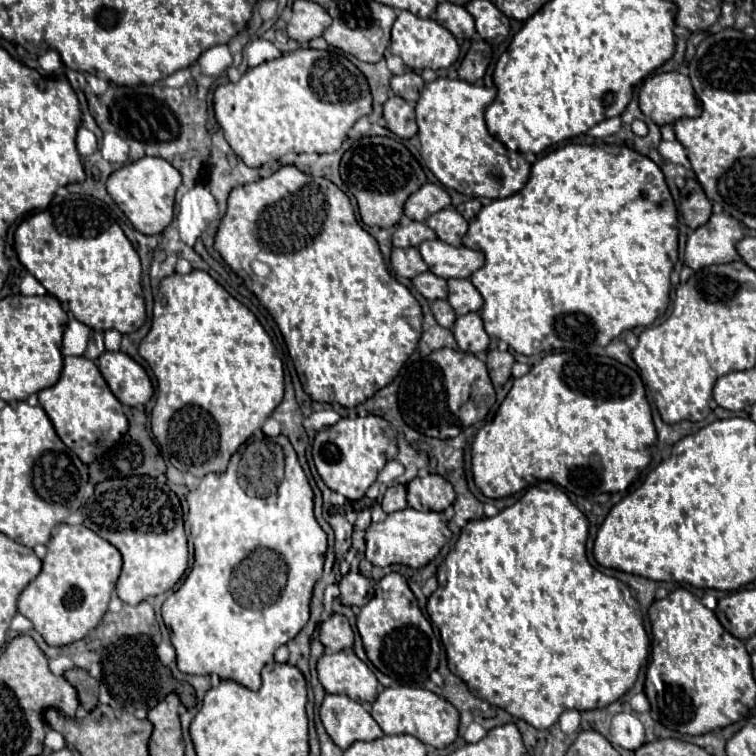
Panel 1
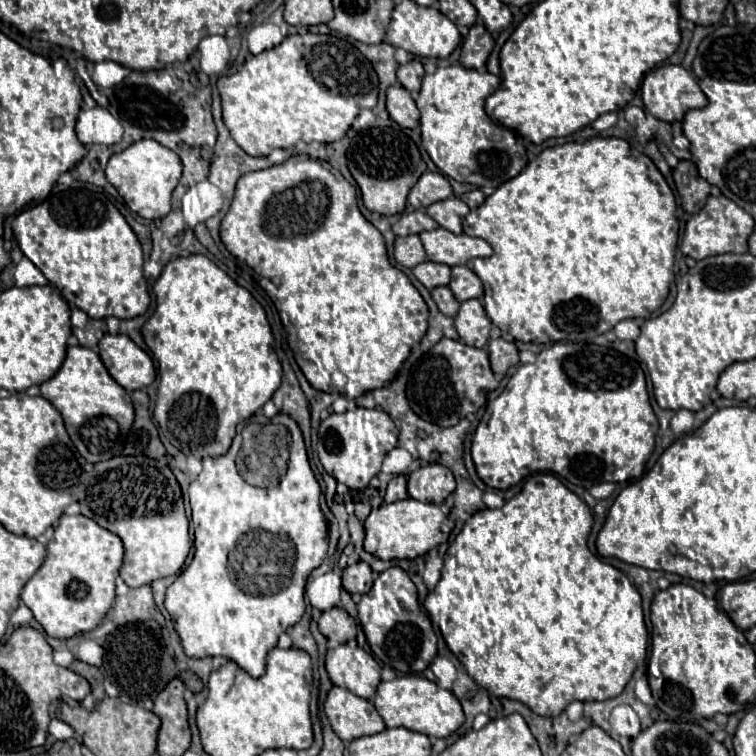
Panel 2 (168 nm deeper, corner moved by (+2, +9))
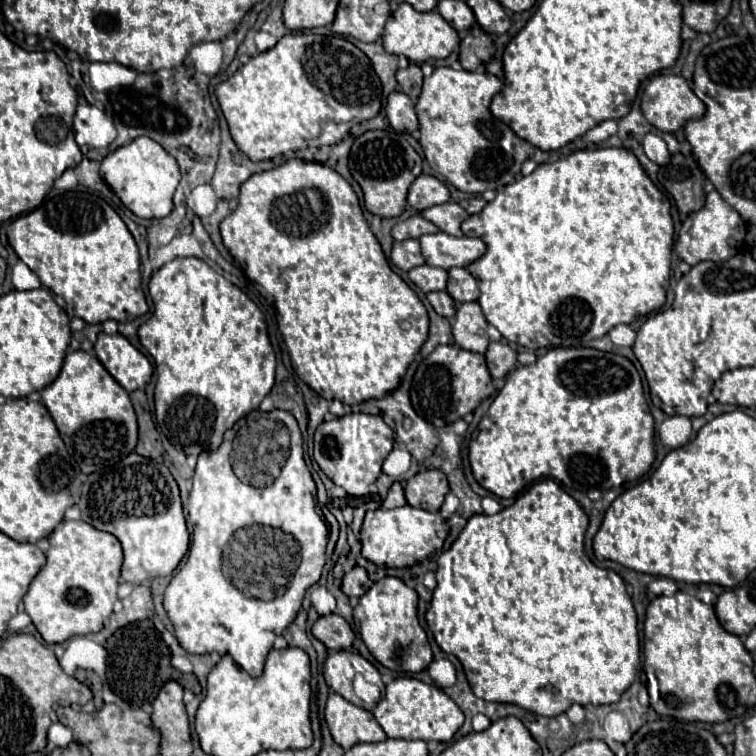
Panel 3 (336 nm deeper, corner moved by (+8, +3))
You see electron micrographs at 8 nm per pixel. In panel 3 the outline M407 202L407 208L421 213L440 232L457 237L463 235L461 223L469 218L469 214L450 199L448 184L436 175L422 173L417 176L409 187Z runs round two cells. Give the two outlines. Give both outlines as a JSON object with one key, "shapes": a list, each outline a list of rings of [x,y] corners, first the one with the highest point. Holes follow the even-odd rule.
{"shapes":[[[[422,173],[409,187],[407,208],[420,213],[431,206],[445,204],[448,200],[450,200],[448,184],[434,174]]],[[[450,199],[445,204],[431,206],[420,212],[429,222],[433,222],[440,232],[460,237],[461,223],[469,218],[469,214],[456,201]]]]}

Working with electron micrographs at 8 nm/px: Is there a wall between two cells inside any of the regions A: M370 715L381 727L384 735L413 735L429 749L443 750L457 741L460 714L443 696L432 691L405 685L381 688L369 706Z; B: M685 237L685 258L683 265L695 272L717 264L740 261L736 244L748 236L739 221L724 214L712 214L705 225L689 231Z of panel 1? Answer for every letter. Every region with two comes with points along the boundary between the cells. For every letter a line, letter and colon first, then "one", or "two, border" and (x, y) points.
A: one
B: one

